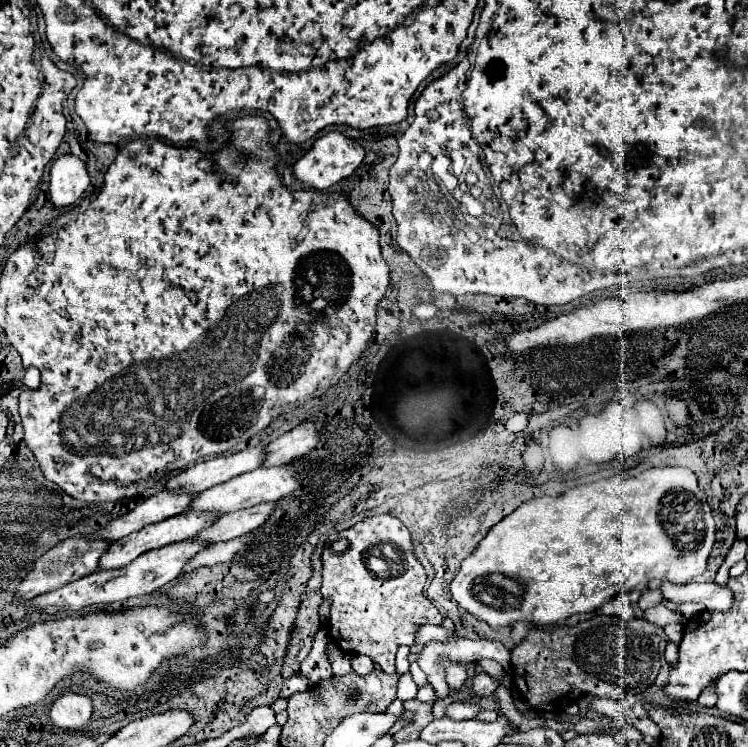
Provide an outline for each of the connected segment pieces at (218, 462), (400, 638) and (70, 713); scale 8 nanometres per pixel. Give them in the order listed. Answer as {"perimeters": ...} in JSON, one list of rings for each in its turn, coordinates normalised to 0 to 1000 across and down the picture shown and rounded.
{"perimeters":[[[[353,598],[326,601],[321,606],[305,609],[305,612],[289,612],[278,617],[267,617],[235,639],[230,639],[222,652],[225,657],[262,657],[270,660],[291,647],[299,647],[316,636],[324,636],[329,631],[345,628],[353,612]]],[[[503,689],[492,692],[468,708],[460,708],[449,714],[447,719],[460,719],[465,722],[468,732],[449,743],[441,735],[441,722],[433,730],[430,738],[430,786],[428,794],[433,799],[444,802],[444,818],[441,818],[441,847],[449,853],[449,863],[460,874],[484,874],[500,882],[511,898],[527,901],[527,877],[535,863],[551,863],[553,861],[553,847],[561,837],[567,834],[583,834],[588,837],[594,823],[578,810],[575,802],[567,799],[564,788],[570,780],[570,764],[561,756],[561,751],[553,743],[553,732],[548,724],[548,714],[540,705],[540,700],[524,689]]],[[[86,928],[80,930],[67,949],[67,960],[80,976],[110,976],[123,957],[123,938],[110,928]]]]}

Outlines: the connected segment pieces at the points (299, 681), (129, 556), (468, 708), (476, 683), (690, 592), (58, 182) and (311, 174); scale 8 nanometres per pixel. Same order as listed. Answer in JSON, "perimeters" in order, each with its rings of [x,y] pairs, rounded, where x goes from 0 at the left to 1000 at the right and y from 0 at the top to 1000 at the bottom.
{"perimeters":[[[[393,904],[393,906],[385,906],[380,914],[377,914],[377,922],[374,922],[374,933],[388,933],[393,928],[404,928],[404,925],[412,925],[414,922],[414,909],[409,909],[406,904]]],[[[249,687],[249,689],[235,689],[230,695],[219,695],[214,700],[203,700],[198,705],[190,705],[187,711],[176,714],[176,716],[168,716],[166,722],[158,722],[155,727],[150,727],[150,732],[144,732],[144,738],[134,746],[134,754],[131,754],[131,762],[128,764],[144,764],[144,762],[160,762],[171,754],[176,754],[184,743],[195,740],[195,738],[203,738],[203,735],[214,735],[214,732],[222,732],[227,727],[238,727],[238,724],[246,724],[257,716],[262,716],[265,711],[270,711],[273,705],[281,705],[283,700],[289,697],[289,689],[281,689],[281,687]]],[[[607,938],[596,946],[594,952],[594,960],[599,963],[610,963],[610,965],[623,965],[623,963],[634,963],[642,952],[642,944],[639,941],[631,941],[631,938]]],[[[642,898],[634,909],[631,909],[631,928],[634,930],[658,930],[658,925],[663,925],[668,917],[668,912],[658,904],[652,904],[650,898]]],[[[885,780],[885,805],[896,805],[901,810],[912,807],[936,807],[944,815],[957,815],[957,818],[973,818],[979,813],[979,791],[973,786],[963,786],[957,780]]],[[[83,207],[67,226],[67,272],[75,280],[94,277],[104,272],[118,248],[120,234],[112,216],[99,207]]],[[[436,178],[433,183],[428,183],[428,186],[420,189],[417,199],[404,213],[398,213],[390,221],[390,234],[398,242],[404,242],[404,245],[409,245],[409,248],[430,256],[436,250],[444,250],[455,240],[468,237],[473,232],[473,226],[484,218],[484,213],[487,213],[487,199],[476,189],[465,186],[457,178]]]]}

